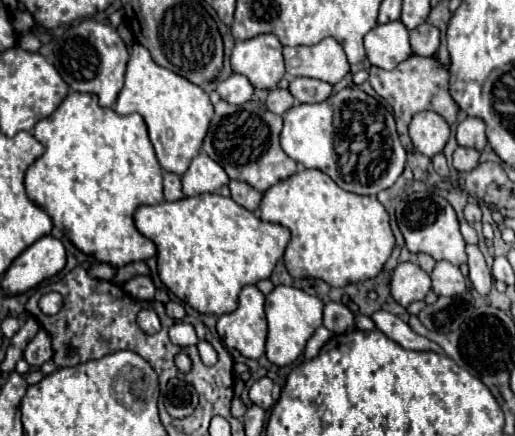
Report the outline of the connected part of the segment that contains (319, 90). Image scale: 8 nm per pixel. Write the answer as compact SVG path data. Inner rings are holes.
M296 77L290 81L290 93L296 97L300 103L322 103L330 97L332 85L320 79L306 79L306 77Z

